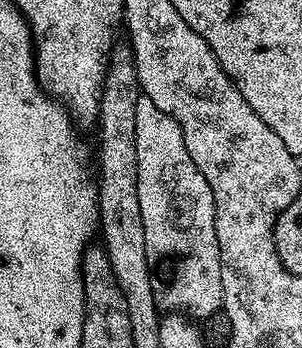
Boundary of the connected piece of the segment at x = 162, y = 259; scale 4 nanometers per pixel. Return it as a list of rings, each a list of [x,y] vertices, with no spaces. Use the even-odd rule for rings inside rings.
[[[142,95],[137,99],[137,203],[141,205],[141,227],[145,231],[145,251],[151,263],[156,305],[163,311],[182,311],[191,319],[218,314],[223,308],[223,288],[213,191],[209,191],[205,175],[189,159],[181,127],[153,99]]]

